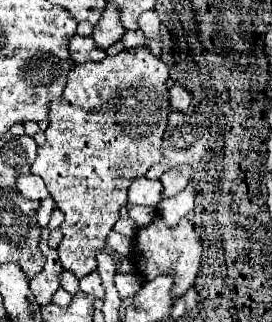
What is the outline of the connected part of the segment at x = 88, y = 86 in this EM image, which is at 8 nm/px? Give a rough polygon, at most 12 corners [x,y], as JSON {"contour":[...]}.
{"contour":[[167,65],[73,67],[31,173],[83,279],[161,159]]}

